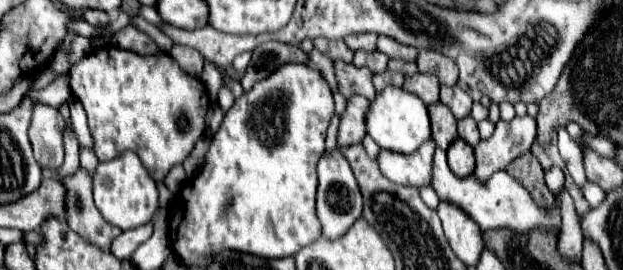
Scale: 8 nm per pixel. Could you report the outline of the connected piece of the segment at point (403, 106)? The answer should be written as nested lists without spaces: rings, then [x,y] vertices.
[[[388,85],[386,89],[378,91],[374,101],[370,101],[366,113],[366,133],[376,141],[380,149],[410,155],[414,153],[424,141],[430,139],[430,117],[426,105],[412,93]]]

